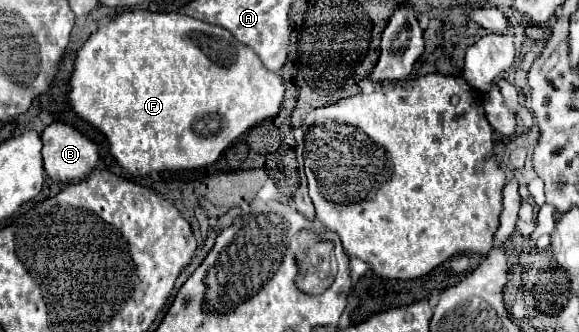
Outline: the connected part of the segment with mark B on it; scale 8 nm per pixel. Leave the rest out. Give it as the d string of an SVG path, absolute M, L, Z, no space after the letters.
M54 122L54 124L46 126L42 132L42 144L44 144L44 148L42 148L44 170L52 180L56 180L60 184L84 180L98 162L98 146L68 124Z

